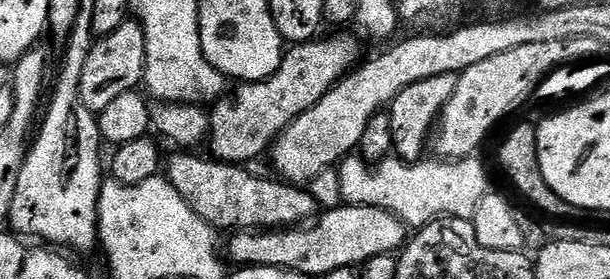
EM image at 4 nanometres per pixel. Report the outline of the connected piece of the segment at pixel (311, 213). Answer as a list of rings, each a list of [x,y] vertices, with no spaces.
[[[174,153],[165,160],[164,175],[170,184],[184,197],[184,201],[208,225],[222,233],[285,229],[297,227],[315,218],[318,203],[309,195],[309,190],[273,178],[261,179],[250,169],[233,163],[201,159],[198,153]]]

